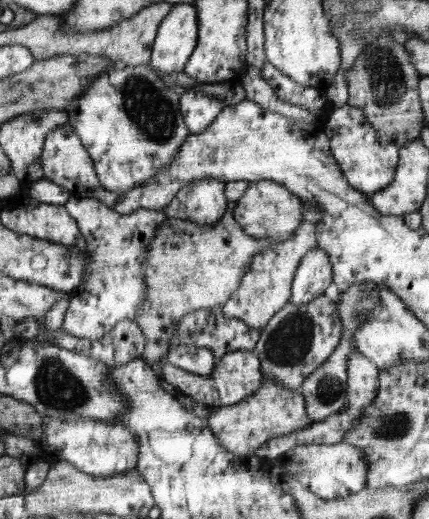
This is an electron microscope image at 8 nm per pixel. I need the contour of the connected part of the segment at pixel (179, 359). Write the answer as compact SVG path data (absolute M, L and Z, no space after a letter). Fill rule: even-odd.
M178 346L176 350L167 352L166 359L174 366L204 376L210 376L214 372L217 360L212 356L210 348L194 348L194 346Z

